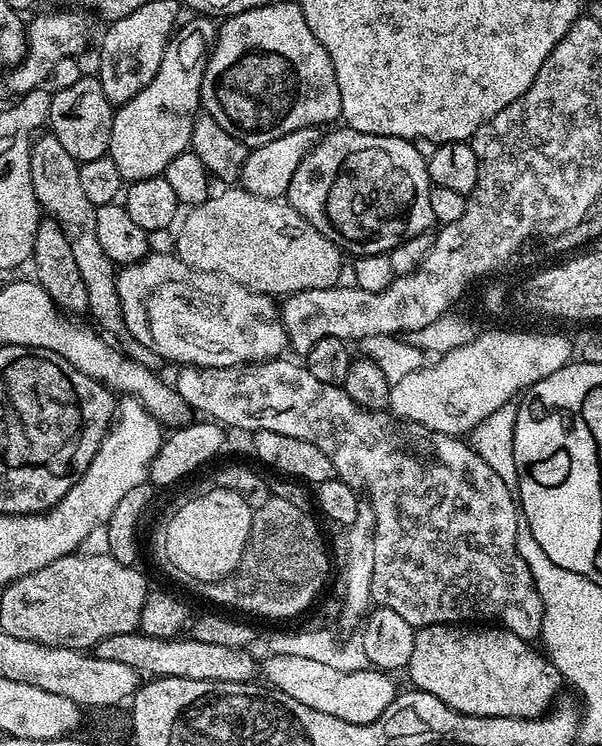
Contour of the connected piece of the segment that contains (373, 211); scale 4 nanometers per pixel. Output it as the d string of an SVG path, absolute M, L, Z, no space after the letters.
M347 126L337 132L328 132L317 139L316 145L307 152L290 178L286 193L287 203L292 205L302 218L310 222L330 242L353 257L393 252L406 238L422 235L433 227L430 210L430 190L433 185L428 178L428 162L425 153L420 153L411 140L366 134Z

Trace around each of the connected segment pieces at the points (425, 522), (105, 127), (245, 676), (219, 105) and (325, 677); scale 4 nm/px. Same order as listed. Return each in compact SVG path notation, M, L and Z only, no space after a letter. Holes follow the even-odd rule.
M288 359L259 360L256 364L235 364L225 368L184 366L179 369L180 373L177 374L176 380L174 379L174 387L177 394L187 402L193 413L200 415L201 412L204 415L201 417L221 426L227 426L229 429L231 429L230 427L245 428L245 433L248 434L258 430L274 430L274 434L290 434L290 438L302 438L306 442L318 446L318 450L322 450L322 454L326 454L326 458L330 458L338 479L363 493L366 500L373 506L374 522L376 523L372 599L379 607L394 610L394 614L399 614L402 618L406 618L406 622L410 622L410 626L414 629L425 628L431 624L459 625L461 622L495 622L499 627L518 634L518 638L529 642L535 641L542 630L544 607L542 606L542 598L536 589L534 578L530 574L530 566L526 566L526 562L516 545L517 538L522 534L522 516L518 511L517 497L510 490L506 490L506 482L502 482L502 478L498 478L498 474L494 474L494 470L490 470L490 466L486 466L486 462L482 462L482 458L478 458L478 454L472 449L471 443L465 442L461 437L447 436L441 432L430 430L421 424L414 424L410 420L400 420L398 422L396 416L389 414L387 411L366 408L354 401L353 398L350 398L350 394L344 392L341 385L318 382L318 378L314 378L314 374L310 374L310 370L303 363L297 362L295 359L292 359L293 361ZM416 450L420 450L420 454L426 454L426 456L430 454L430 460L432 460L430 466L442 466L440 470L438 468L430 468L430 470L436 470L436 472L428 472L428 476L430 476L428 480L432 480L432 478L442 480L442 474L444 474L444 482L446 482L444 488L438 488L434 484L432 486L430 484L424 486L424 482L416 484L416 480L424 480L420 476L416 478ZM466 468L470 468L470 474L474 474L474 488L472 486L466 488L466 484L464 484L462 470L466 470ZM458 476L462 476L460 484L454 482L454 480L458 480ZM454 492L462 494L462 498L458 496L456 508L442 506L444 500L448 500L442 494L454 494Z
M80 76L61 92L52 92L47 127L51 135L62 142L62 147L71 154L73 160L83 162L108 155L113 115L114 105L106 98L106 94L102 94L99 79L94 76Z
M143 632L114 634L100 640L94 645L94 655L106 658L109 662L123 662L135 672L148 678L173 676L174 678L194 678L195 680L221 680L222 682L249 683L258 672L258 660L251 656L248 648L231 648L230 646L210 646L191 638L173 638L163 640L145 636Z
M269 2L261 8L254 8L229 16L219 25L216 42L212 45L212 51L208 54L206 70L202 74L200 103L203 111L212 116L214 122L218 122L218 126L222 126L222 130L226 130L226 134L234 134L234 138L241 140L245 146L255 146L266 142L274 142L274 138L282 138L299 128L316 128L321 126L320 124L330 123L331 120L339 121L341 119L342 98L338 94L338 78L334 74L330 54L324 49L322 42L318 42L318 38L314 38L314 30L310 30L310 26L306 26L306 18L302 14L299 3L276 4L276 2Z
M269 655L267 659L265 664L263 661L262 672L268 675L269 685L275 686L279 692L290 694L290 698L298 698L298 702L302 702L302 706L310 706L310 710L334 714L334 718L342 718L351 724L374 722L398 695L398 687L392 681L395 679L379 670L343 672L323 662L314 662L314 658Z

